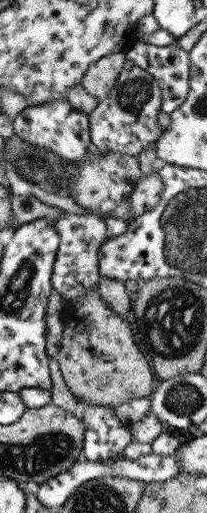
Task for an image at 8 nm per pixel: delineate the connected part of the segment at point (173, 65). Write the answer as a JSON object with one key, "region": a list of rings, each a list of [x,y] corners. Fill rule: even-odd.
{"region":[[[137,40],[124,55],[156,80],[160,88],[161,111],[170,115],[176,108],[179,108],[188,93],[188,53],[181,50],[176,42],[168,46],[155,46]]]}

